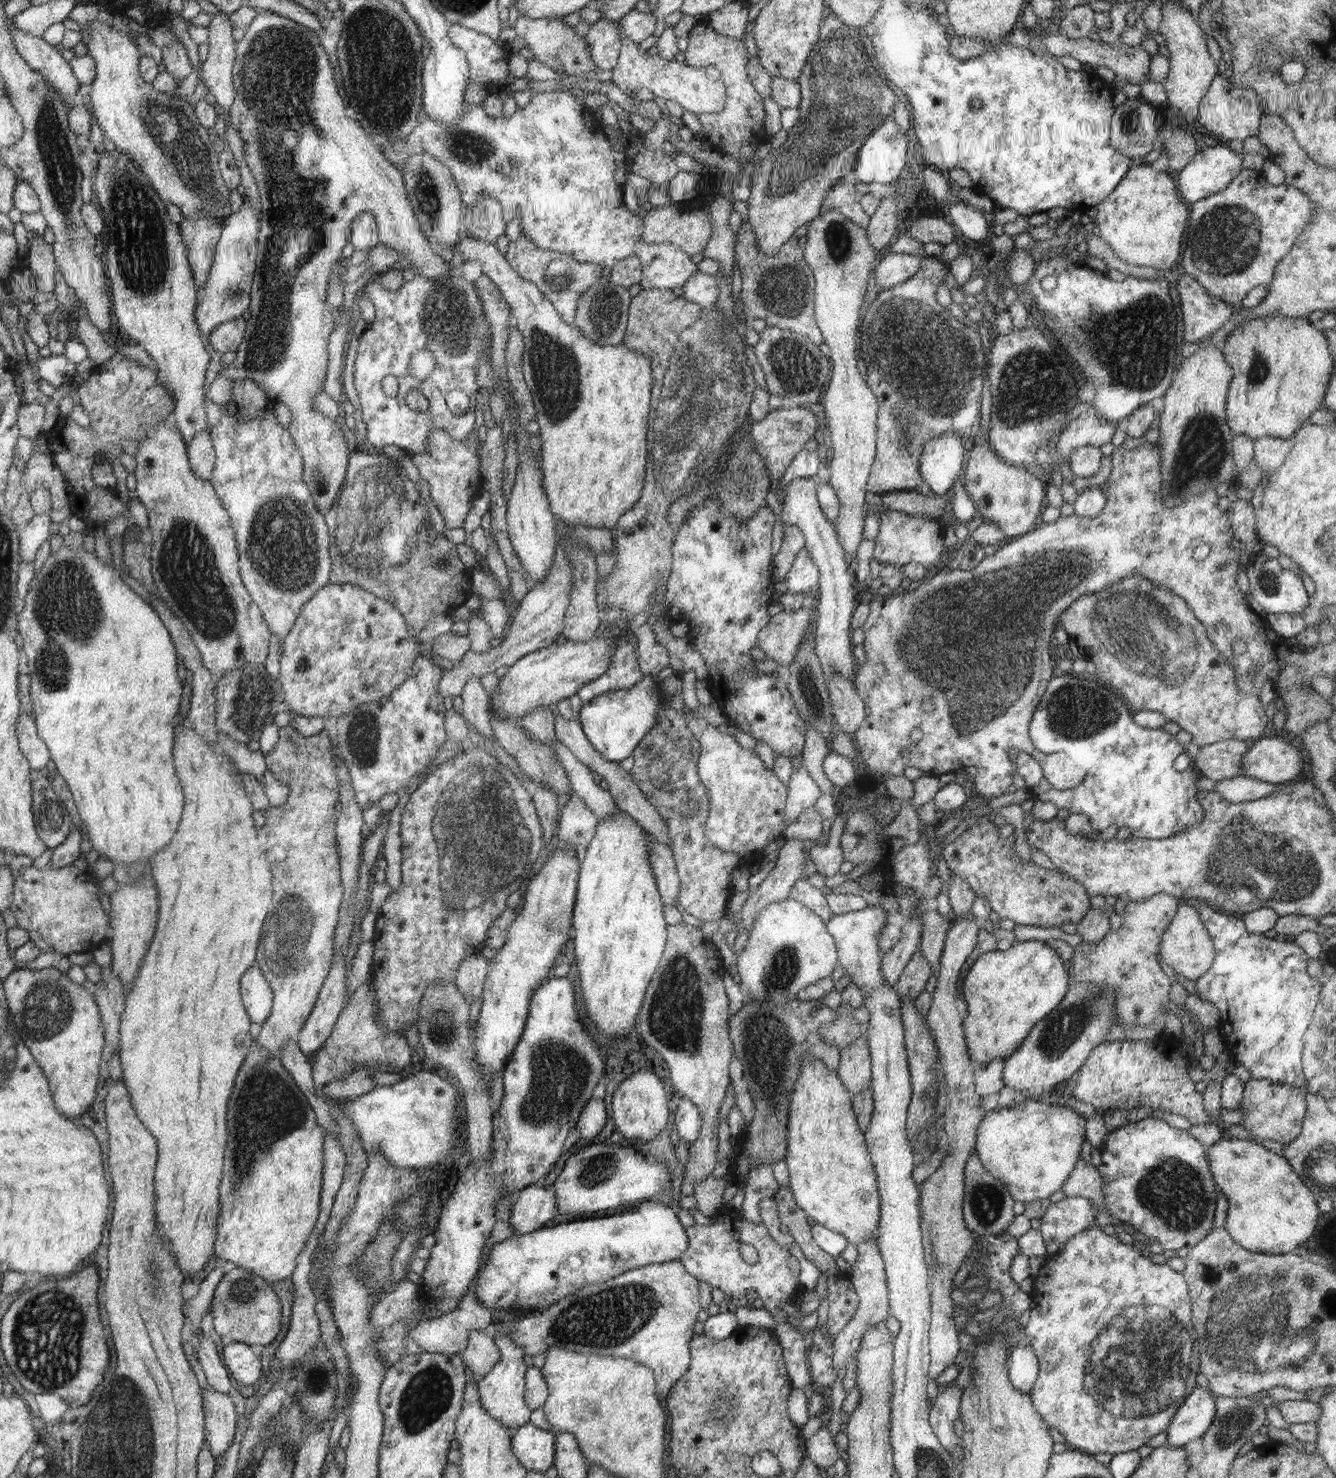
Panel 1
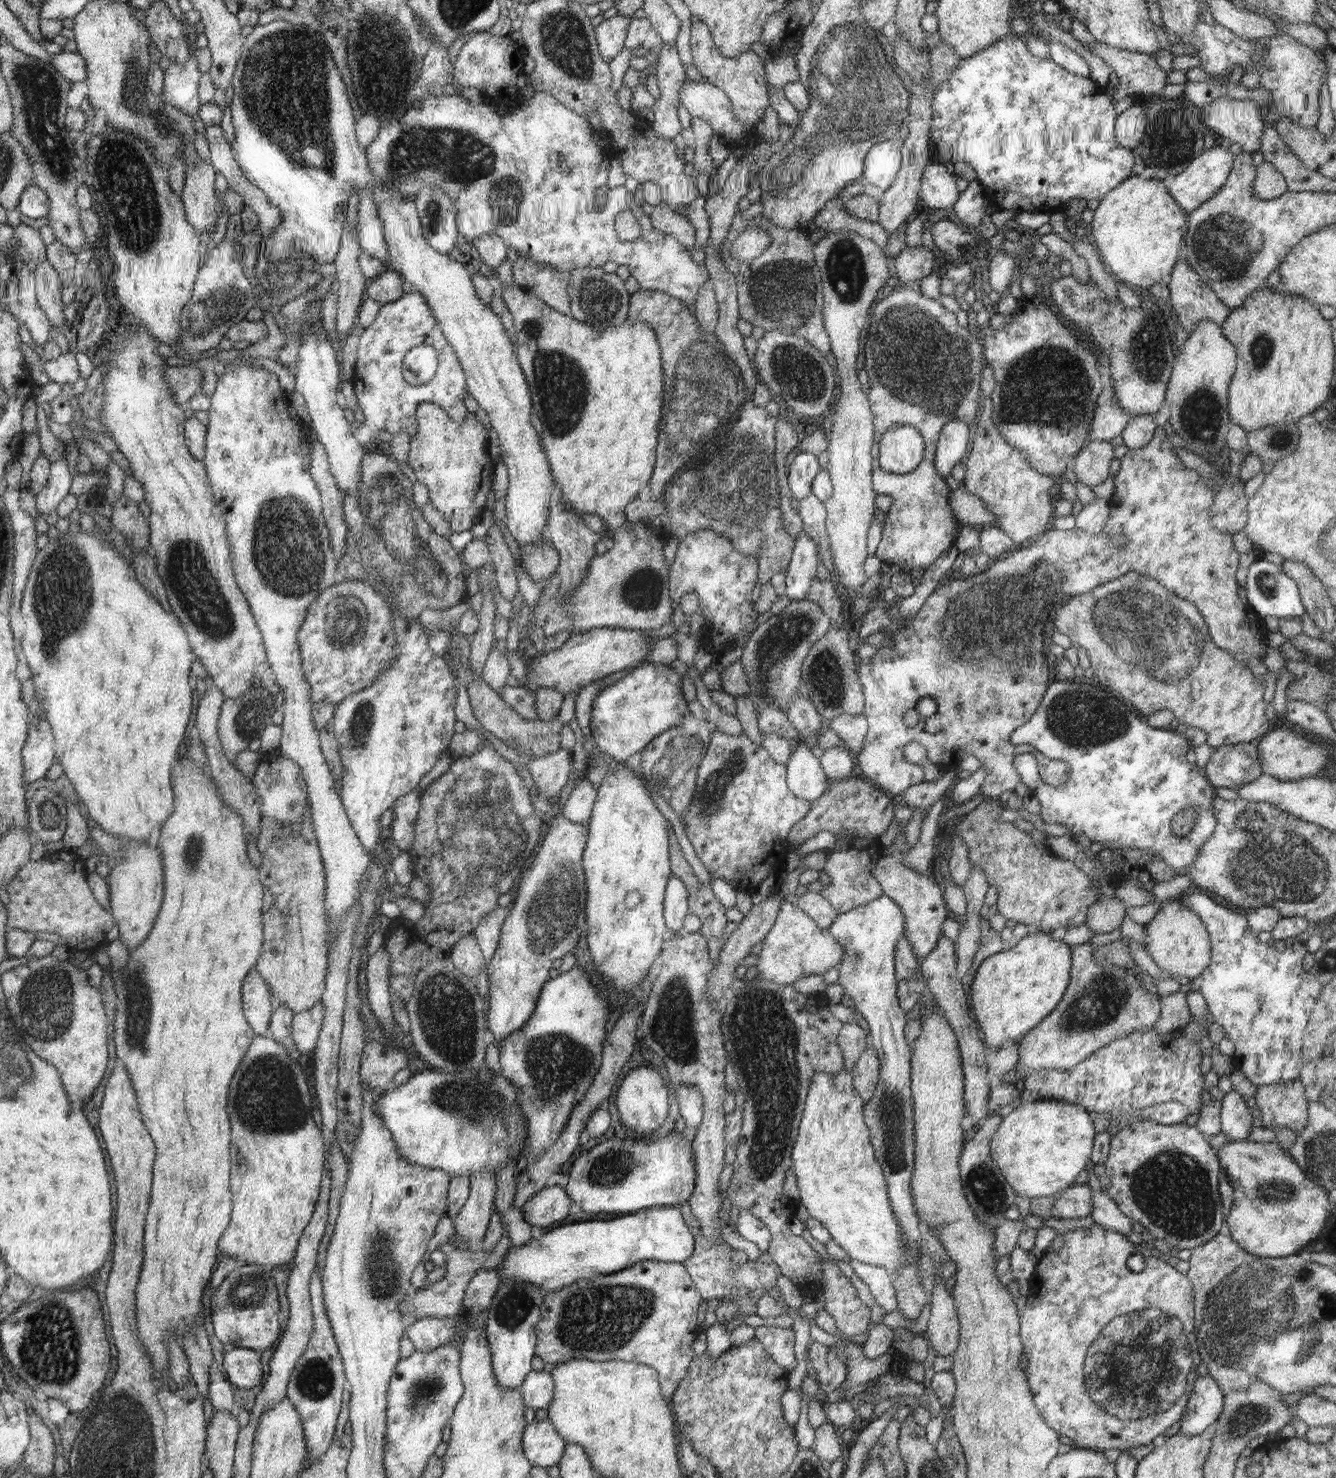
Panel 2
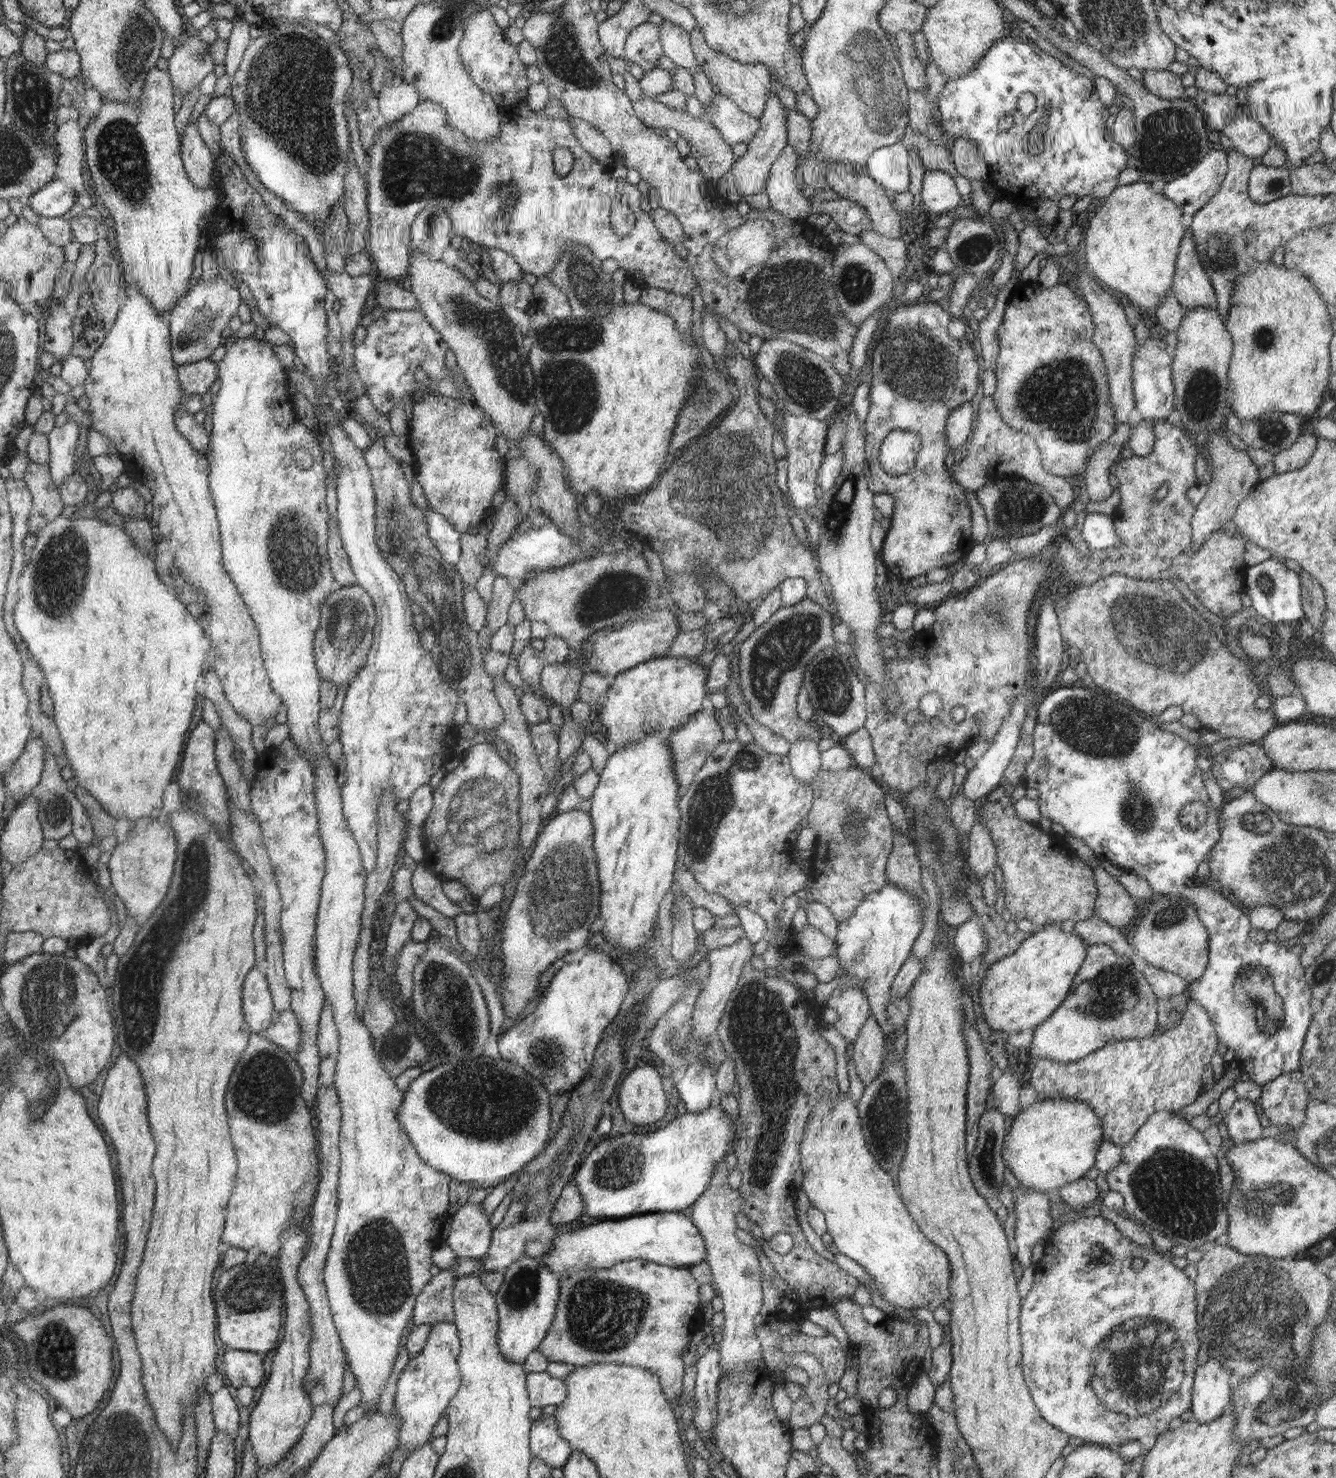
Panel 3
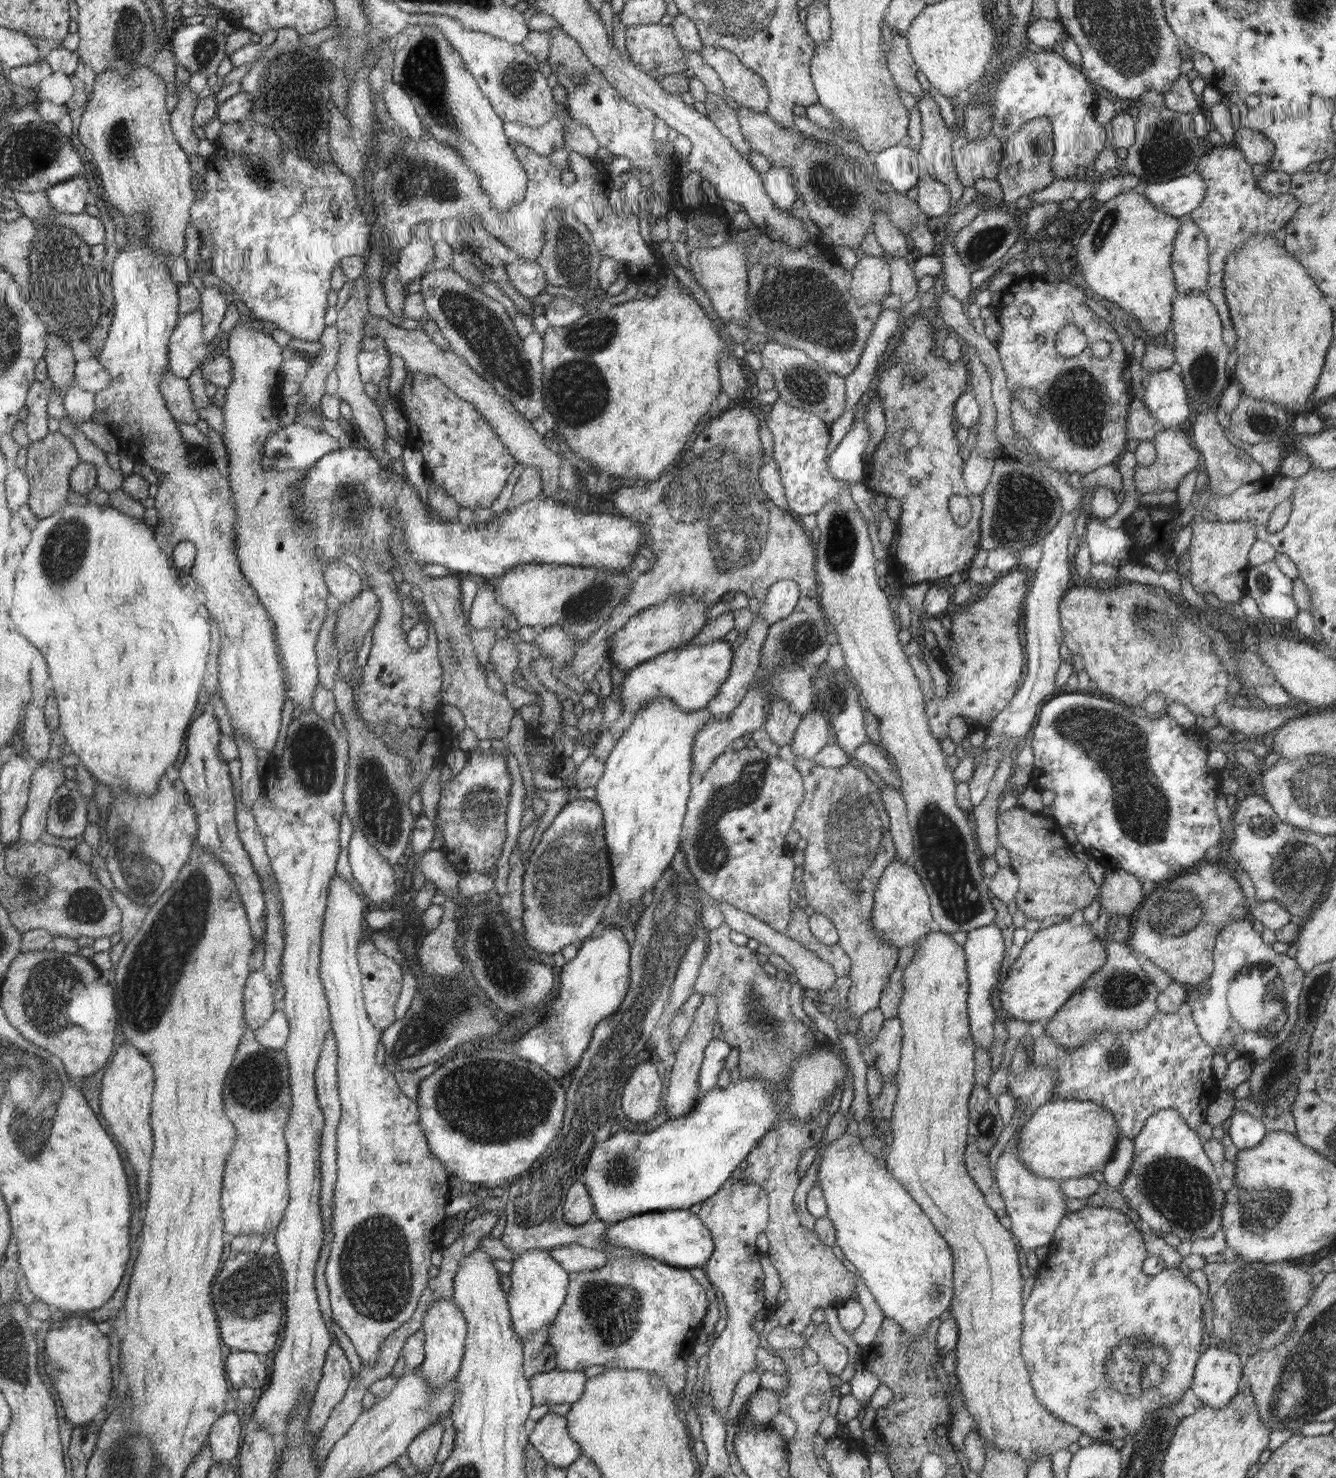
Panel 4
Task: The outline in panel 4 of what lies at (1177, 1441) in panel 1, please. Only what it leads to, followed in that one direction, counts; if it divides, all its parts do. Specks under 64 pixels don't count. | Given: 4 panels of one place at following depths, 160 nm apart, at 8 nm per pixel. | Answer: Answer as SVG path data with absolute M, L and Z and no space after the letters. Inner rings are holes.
M1210 1346L1195 1366L1192 1388L1206 1406L1224 1408L1242 1387L1240 1357L1225 1347Z

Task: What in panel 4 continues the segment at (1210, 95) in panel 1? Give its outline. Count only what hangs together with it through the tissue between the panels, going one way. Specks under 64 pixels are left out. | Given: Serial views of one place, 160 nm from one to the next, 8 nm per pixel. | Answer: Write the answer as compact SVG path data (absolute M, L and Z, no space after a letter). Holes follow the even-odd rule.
M1238 128L1235 131L1232 145L1236 146L1244 154L1247 161L1253 166L1271 162L1274 154L1274 143L1266 136L1250 130L1250 128Z

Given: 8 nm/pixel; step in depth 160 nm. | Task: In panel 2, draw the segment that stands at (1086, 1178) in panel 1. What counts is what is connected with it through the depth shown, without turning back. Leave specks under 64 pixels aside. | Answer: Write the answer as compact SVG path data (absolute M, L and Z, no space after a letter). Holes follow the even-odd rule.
M1092 1189L1091 1203L1090 1216L1096 1224L1124 1236L1132 1231L1131 1220L1118 1208L1115 1201L1107 1196L1106 1192Z

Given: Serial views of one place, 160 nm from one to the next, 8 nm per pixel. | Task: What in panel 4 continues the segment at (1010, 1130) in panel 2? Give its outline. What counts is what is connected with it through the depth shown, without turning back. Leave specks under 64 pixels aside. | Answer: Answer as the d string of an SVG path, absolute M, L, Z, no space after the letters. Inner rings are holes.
M1056 1099L1045 1102L1024 1124L1017 1142L1018 1158L1036 1176L1058 1181L1101 1171L1112 1158L1120 1129L1114 1115L1090 1101Z

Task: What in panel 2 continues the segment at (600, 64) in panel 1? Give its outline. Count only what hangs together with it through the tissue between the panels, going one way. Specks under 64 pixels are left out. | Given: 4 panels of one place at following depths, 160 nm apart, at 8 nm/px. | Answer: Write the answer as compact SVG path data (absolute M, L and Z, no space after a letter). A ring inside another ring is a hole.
M618 14L604 19L597 26L598 44L601 55L606 61L611 61L625 47L631 16Z

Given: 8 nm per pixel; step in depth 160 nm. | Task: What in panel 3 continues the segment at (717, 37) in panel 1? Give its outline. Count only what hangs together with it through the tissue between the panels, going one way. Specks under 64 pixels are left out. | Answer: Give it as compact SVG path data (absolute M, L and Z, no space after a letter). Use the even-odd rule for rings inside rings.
M696 27L691 33L691 47L698 61L699 68L711 80L716 92L723 94L734 104L740 106L741 110L752 117L761 118L765 110L768 94L772 92L773 78L769 68L765 64L742 64L728 58L721 52L716 52L708 44L700 27Z

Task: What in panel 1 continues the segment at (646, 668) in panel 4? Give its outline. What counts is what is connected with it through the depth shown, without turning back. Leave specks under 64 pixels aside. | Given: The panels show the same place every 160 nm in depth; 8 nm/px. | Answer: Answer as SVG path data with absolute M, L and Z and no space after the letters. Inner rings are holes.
M644 674L632 688L617 690L597 696L588 704L582 704L578 710L578 721L592 746L610 762L619 763L626 760L632 750L636 750L638 742L645 738L646 730L656 727L656 719L662 707L663 695L659 682L653 676Z

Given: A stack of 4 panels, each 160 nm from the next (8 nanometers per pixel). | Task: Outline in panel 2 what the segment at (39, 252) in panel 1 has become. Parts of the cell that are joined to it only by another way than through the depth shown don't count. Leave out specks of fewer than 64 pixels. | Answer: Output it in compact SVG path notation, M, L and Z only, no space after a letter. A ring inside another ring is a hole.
M43 260L35 270L36 294L39 307L43 310L51 326L64 324L62 308L65 308L60 296L64 282L60 274L49 260Z

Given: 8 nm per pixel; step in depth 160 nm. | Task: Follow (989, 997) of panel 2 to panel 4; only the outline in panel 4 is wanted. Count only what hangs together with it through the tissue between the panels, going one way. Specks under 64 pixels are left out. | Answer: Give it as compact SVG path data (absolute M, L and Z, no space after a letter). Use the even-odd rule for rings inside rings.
M1069 919L1036 931L1020 951L1019 957L1008 969L1008 977L998 990L998 998L1002 1003L1000 1008L1007 1012L1007 1017L1015 1018L1016 1021L1046 1022L1051 1019L1074 994L1074 991L1078 990L1093 972L1099 971L1106 962L1105 946L1103 941L1098 939L1095 926L1086 922L1072 925Z

